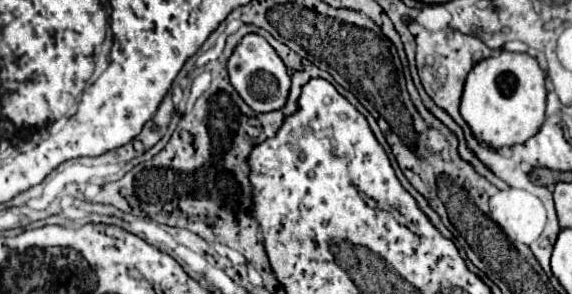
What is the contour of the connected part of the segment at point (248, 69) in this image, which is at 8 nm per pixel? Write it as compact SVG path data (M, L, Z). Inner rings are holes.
M249 33L239 41L239 45L235 47L233 55L227 61L227 73L229 73L229 81L235 87L235 91L253 111L267 113L267 111L281 109L285 105L291 79L277 51L261 35Z

